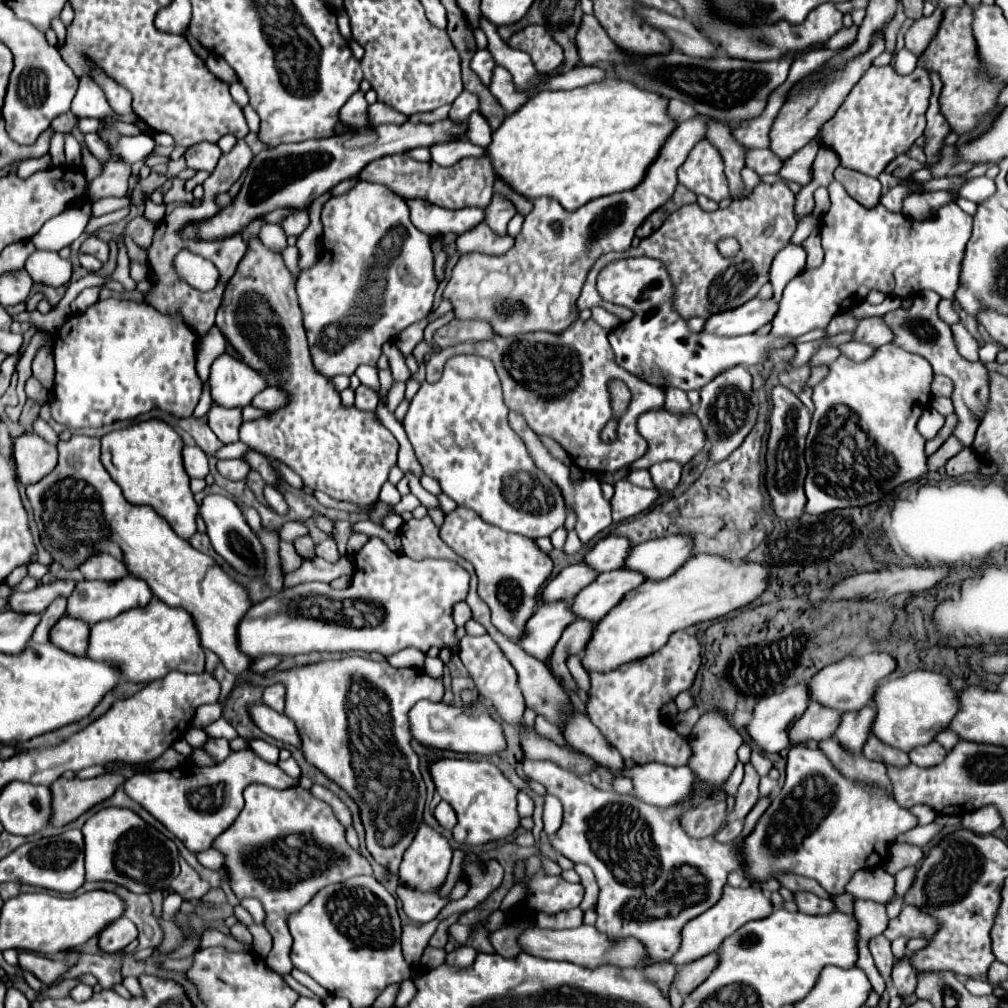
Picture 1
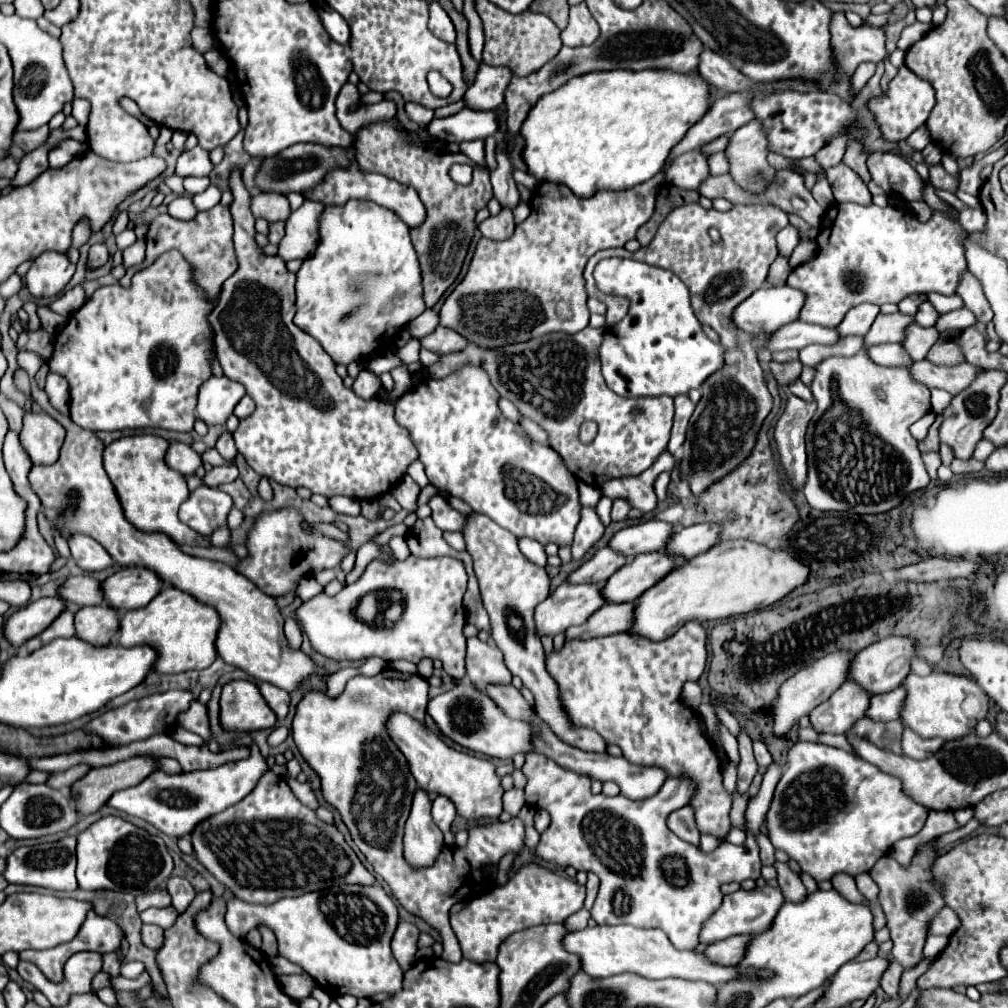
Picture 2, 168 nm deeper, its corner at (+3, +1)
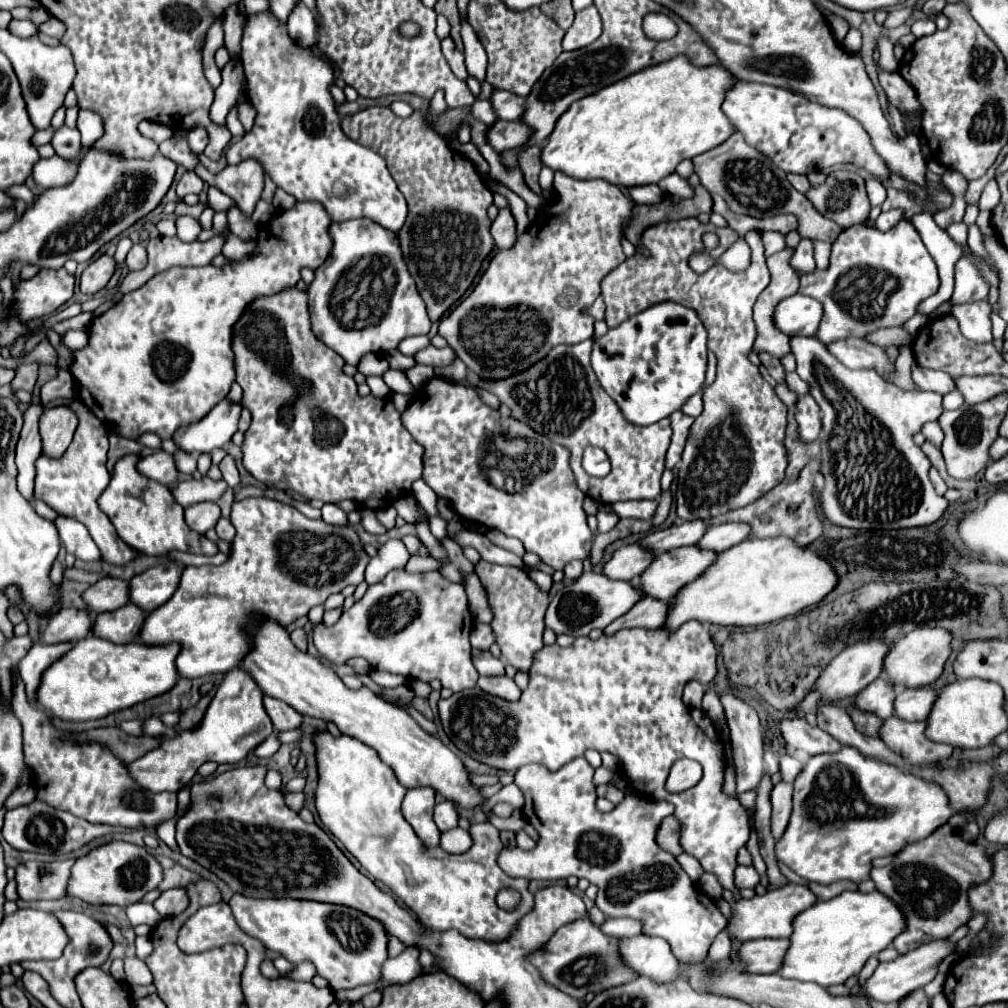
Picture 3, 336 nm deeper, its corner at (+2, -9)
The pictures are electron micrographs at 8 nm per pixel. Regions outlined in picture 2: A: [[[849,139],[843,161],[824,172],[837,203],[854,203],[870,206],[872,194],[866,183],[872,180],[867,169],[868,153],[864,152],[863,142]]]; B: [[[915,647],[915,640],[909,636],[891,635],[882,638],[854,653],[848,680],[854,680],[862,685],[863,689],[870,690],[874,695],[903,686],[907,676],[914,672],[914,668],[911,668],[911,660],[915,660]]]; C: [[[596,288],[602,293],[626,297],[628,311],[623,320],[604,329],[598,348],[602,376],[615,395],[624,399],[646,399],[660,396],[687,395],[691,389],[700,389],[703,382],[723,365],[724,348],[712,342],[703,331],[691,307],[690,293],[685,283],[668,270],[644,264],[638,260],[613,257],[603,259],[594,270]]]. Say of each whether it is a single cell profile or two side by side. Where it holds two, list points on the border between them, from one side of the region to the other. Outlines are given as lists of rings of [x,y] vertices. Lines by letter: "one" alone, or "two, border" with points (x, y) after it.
A: two, border (842, 162), (848, 165), (865, 183)
B: one
C: one

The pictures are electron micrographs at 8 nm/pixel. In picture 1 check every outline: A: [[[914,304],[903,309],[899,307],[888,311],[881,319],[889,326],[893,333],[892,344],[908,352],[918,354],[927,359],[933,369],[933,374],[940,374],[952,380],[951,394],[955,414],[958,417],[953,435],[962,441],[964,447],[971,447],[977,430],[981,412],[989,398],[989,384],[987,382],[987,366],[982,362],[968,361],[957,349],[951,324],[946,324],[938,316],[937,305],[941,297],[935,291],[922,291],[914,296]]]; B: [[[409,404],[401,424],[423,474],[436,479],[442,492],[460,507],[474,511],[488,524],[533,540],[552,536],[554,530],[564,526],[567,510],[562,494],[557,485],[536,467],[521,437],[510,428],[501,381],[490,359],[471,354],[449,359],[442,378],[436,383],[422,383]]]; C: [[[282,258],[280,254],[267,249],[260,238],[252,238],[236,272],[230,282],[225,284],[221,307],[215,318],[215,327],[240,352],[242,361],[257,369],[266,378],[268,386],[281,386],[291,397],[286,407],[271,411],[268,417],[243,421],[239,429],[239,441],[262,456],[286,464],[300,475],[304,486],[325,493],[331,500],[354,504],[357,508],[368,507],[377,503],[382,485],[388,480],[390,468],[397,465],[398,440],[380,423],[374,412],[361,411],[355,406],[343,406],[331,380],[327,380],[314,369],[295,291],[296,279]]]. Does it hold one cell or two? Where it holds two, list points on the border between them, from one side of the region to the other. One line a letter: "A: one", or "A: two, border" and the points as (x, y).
A: one
B: one
C: one

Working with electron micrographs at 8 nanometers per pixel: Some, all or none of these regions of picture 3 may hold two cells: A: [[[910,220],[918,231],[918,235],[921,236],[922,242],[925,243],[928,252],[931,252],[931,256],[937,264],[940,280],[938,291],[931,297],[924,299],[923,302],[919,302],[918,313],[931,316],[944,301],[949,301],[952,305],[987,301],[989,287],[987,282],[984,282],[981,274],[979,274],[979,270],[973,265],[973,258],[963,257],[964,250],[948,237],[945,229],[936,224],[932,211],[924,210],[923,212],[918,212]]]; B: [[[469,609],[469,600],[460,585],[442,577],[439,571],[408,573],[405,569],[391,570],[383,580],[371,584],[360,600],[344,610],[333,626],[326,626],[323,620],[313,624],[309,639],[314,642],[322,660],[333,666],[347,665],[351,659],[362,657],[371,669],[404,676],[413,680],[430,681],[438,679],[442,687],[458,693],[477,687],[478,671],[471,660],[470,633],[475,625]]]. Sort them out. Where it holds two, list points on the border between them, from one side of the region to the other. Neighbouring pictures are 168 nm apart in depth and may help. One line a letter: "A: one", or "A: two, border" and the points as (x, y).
A: two, border (962, 257), (954, 265), (953, 290), (949, 300)
B: one

